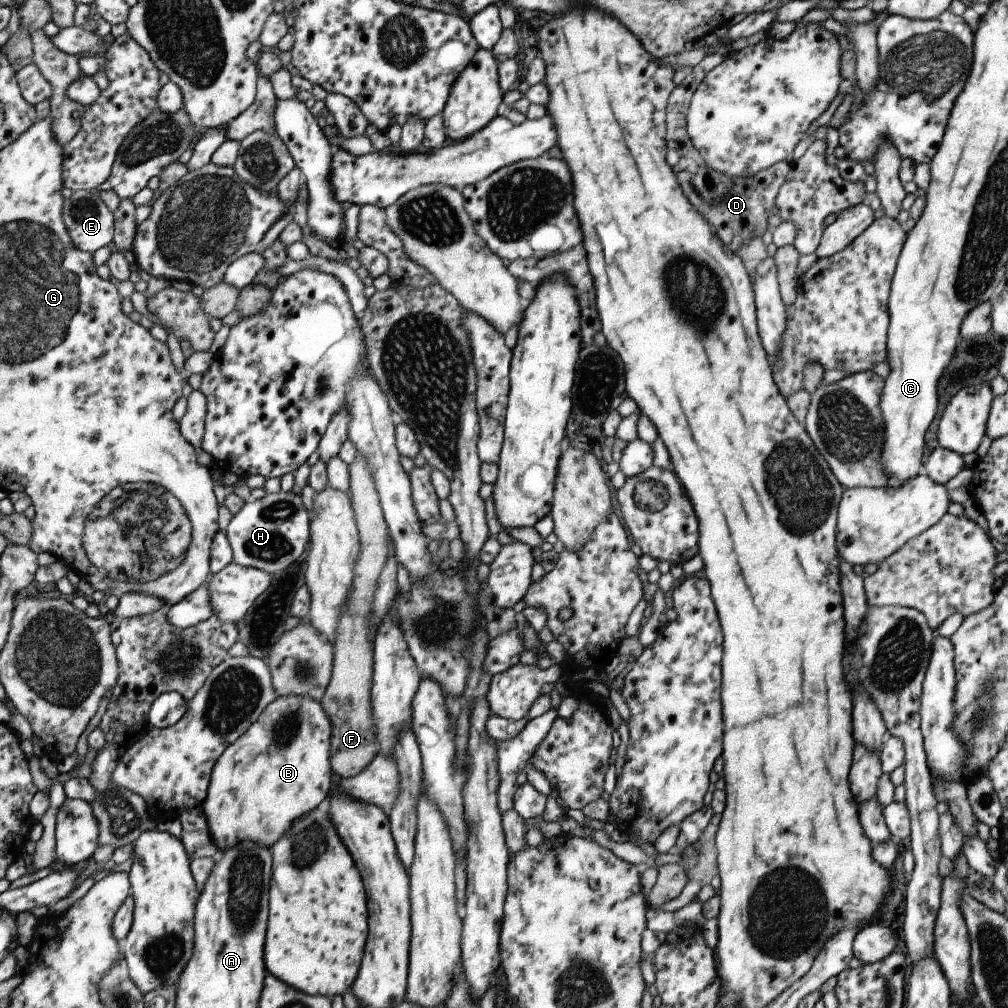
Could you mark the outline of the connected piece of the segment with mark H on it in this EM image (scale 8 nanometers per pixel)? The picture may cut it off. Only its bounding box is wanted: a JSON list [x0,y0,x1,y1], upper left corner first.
[224,491,308,575]

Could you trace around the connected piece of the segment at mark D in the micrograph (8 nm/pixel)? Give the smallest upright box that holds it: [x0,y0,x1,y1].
[664,45,789,252]

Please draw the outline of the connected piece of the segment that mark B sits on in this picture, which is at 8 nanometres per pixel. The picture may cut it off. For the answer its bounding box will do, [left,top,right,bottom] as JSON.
[201,695,333,854]

